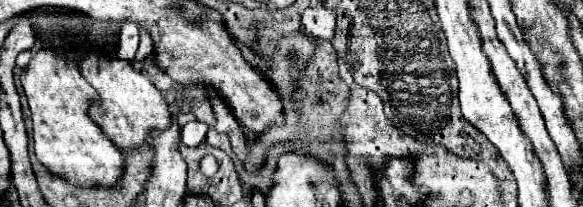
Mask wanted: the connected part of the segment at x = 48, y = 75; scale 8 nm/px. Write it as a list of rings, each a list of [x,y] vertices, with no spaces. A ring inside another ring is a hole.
[[[42,47],[32,51],[30,65],[24,69],[20,81],[32,111],[34,151],[38,161],[52,175],[58,175],[82,189],[112,189],[118,185],[124,173],[124,157],[90,119],[88,111],[94,103],[98,103],[98,93],[82,77],[76,63],[70,63],[56,55],[52,49]]]

